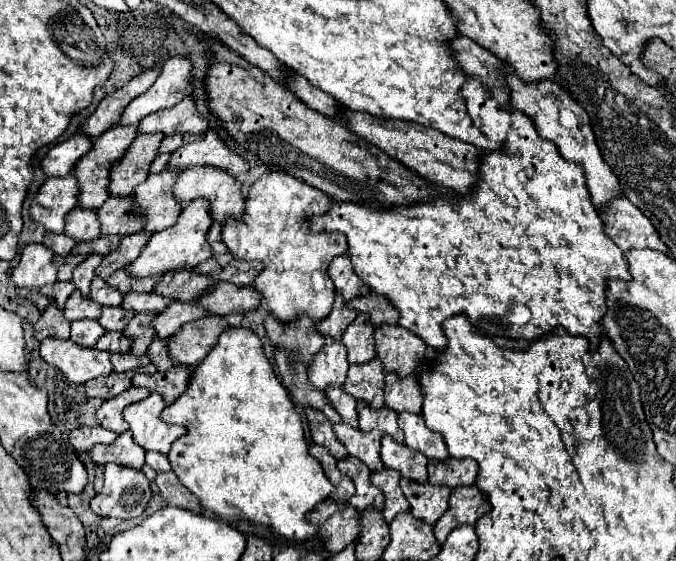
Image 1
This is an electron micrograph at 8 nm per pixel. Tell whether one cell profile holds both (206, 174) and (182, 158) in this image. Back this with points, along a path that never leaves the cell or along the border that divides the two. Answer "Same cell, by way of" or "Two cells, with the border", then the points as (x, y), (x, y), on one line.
Two cells, with the border (182, 170), (197, 165), (214, 165), (215, 167), (220, 167), (221, 169), (228, 171), (231, 175), (234, 175), (237, 178)

